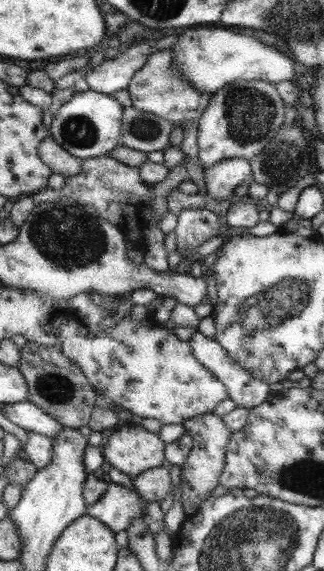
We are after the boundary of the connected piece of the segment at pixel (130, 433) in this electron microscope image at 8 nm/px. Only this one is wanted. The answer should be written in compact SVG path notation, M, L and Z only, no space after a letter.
M122 424L107 439L102 451L110 467L129 479L163 463L163 443L141 425Z

